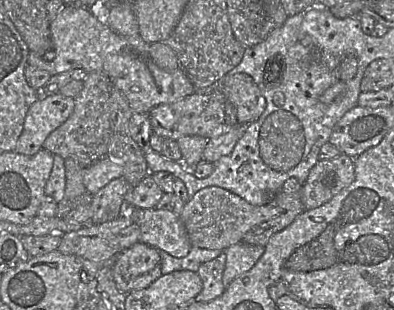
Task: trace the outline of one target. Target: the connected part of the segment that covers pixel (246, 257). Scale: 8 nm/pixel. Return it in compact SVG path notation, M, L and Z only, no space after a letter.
M238 243L225 251L226 263L222 281L227 287L234 279L249 271L264 254L265 247Z

